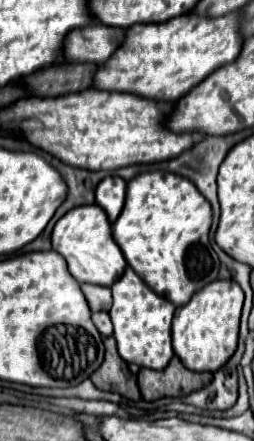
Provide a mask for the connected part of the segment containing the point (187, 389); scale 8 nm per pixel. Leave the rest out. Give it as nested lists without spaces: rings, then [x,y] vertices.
[[[174,357],[166,369],[140,369],[138,385],[144,401],[156,401],[160,397],[184,397],[196,389],[202,389],[212,381],[212,373],[188,371],[178,357]]]

